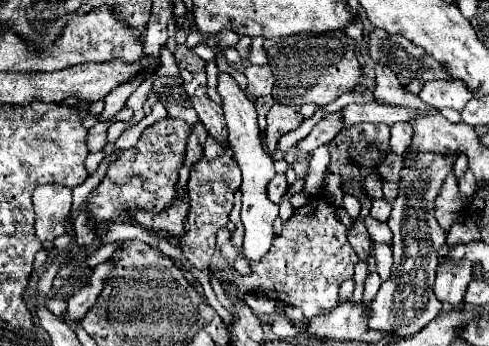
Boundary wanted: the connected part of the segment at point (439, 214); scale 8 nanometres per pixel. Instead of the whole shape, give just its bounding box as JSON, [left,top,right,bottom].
[434,171,463,231]

